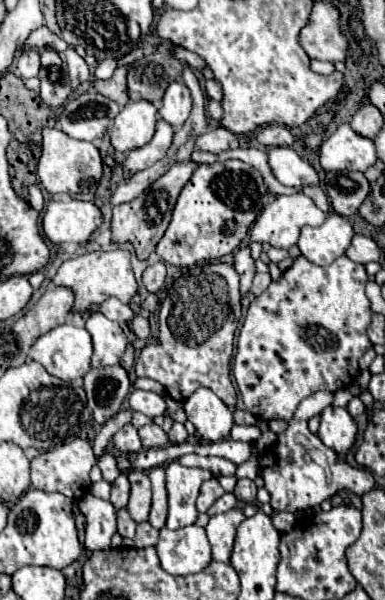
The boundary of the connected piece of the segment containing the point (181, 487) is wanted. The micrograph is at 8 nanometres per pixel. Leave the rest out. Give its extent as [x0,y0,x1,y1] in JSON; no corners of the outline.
[167,462,213,530]

